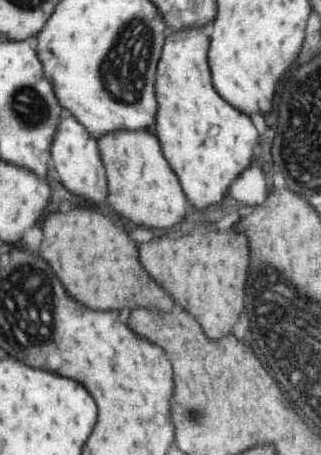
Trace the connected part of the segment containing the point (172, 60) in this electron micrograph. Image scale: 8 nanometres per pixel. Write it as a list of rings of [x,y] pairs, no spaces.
[[[190,28],[166,36],[162,67],[158,67],[158,139],[166,147],[170,167],[178,171],[194,209],[218,205],[236,179],[250,168],[250,157],[258,143],[252,121],[232,109],[212,87],[208,69],[208,37],[202,28]]]

